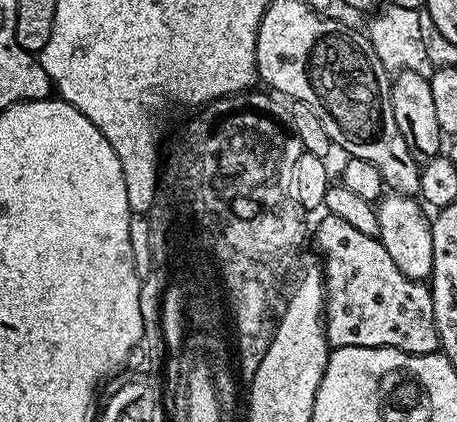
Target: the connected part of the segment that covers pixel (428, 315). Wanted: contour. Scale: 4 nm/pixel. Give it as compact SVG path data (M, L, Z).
M324 215L316 229L316 245L324 252L324 316L332 349L386 347L407 353L435 353L440 349L431 288L402 275L379 237L364 235L345 219Z

